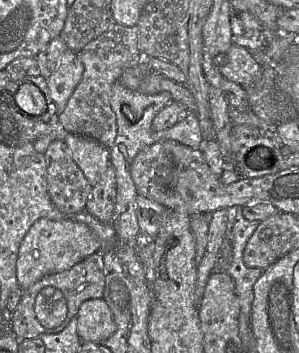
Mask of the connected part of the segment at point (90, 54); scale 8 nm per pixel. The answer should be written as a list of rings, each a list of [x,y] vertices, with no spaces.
[[[116,23],[76,52],[84,66],[83,76],[64,111],[58,115],[60,123],[69,133],[92,138],[108,148],[113,146],[117,124],[110,105],[110,92],[126,68],[139,64],[138,37],[138,25],[127,27]]]

